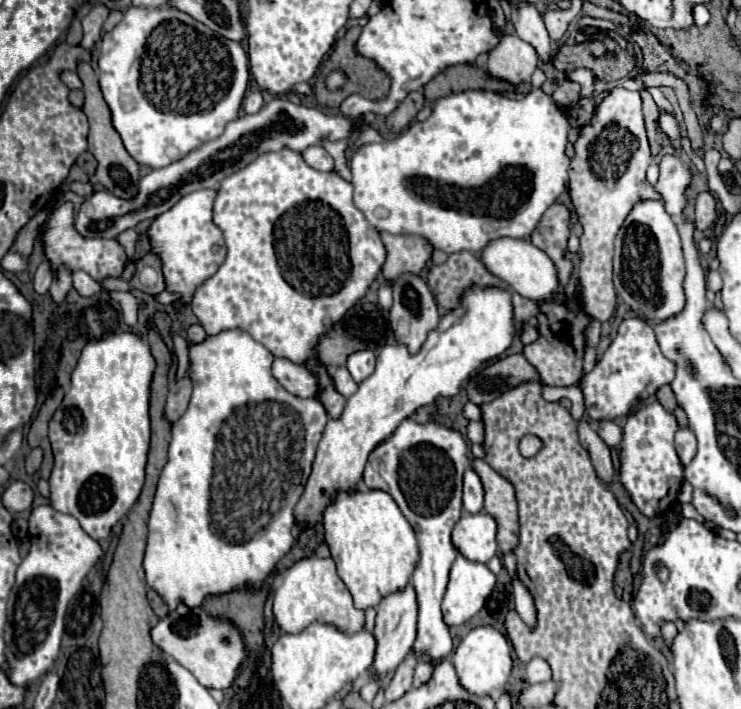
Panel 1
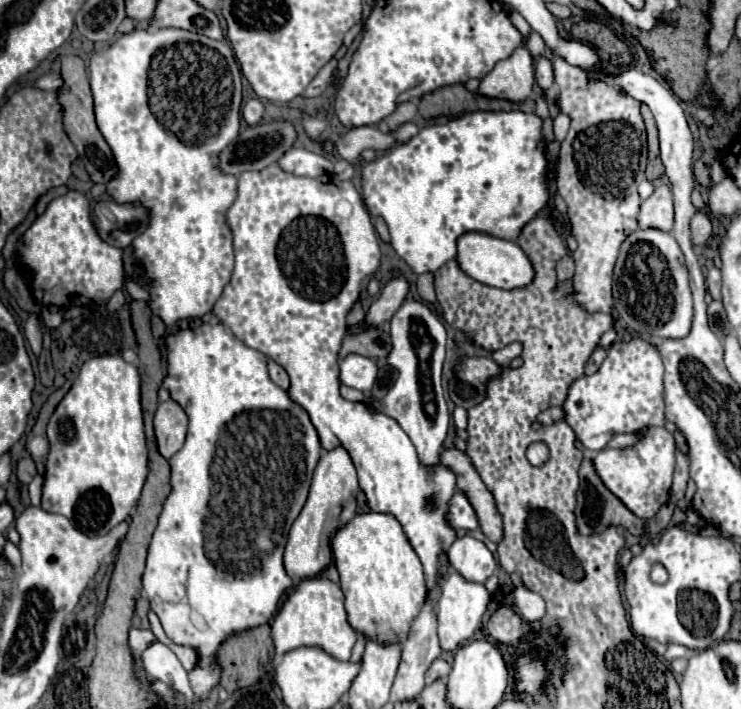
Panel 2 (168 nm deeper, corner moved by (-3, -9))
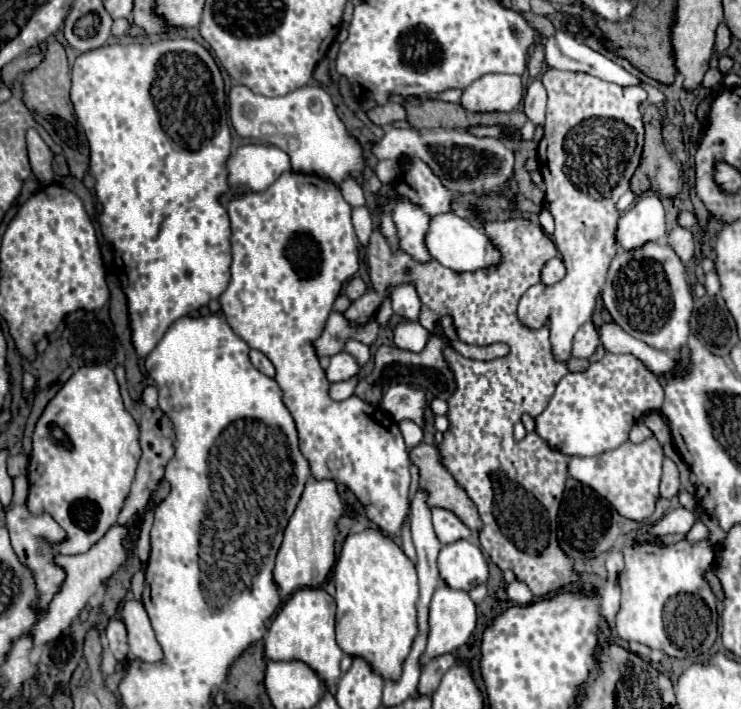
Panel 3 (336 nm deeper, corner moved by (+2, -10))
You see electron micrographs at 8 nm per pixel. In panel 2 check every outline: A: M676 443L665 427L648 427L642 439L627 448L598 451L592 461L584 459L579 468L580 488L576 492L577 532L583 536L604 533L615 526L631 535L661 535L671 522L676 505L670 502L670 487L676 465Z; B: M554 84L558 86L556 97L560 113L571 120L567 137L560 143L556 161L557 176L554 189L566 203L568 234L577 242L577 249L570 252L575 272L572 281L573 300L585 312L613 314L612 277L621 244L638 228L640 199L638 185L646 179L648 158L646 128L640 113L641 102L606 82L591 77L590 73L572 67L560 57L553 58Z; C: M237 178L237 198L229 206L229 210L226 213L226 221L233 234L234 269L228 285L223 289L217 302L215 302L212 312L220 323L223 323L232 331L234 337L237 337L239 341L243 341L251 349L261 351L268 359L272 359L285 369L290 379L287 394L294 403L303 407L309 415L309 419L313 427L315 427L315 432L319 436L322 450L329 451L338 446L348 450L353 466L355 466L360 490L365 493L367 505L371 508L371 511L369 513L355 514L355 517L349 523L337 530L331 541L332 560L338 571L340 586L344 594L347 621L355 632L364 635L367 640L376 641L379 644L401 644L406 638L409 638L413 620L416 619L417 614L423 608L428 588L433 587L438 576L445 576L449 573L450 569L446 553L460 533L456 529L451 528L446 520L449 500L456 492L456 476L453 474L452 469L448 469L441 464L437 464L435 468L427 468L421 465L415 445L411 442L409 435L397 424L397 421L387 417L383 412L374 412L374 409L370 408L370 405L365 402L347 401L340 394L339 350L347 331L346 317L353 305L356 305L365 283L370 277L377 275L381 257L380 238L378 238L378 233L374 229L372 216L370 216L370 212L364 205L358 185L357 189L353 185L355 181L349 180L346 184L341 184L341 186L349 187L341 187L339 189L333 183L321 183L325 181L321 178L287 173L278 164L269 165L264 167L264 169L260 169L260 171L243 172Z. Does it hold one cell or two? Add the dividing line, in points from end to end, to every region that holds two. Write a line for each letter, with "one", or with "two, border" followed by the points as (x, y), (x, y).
A: two, border (592, 461), (592, 466), (600, 480), (639, 517), (651, 518), (667, 501), (669, 502)
B: one
C: two, border (370, 512), (385, 512), (397, 521), (422, 565), (427, 588)

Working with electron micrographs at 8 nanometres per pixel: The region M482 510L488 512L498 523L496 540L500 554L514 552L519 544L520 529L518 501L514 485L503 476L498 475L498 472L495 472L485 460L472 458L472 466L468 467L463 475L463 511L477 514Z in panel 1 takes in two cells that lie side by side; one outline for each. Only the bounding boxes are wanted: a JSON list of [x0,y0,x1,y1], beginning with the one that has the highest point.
[[472,459,519,554],[463,466,484,514]]

